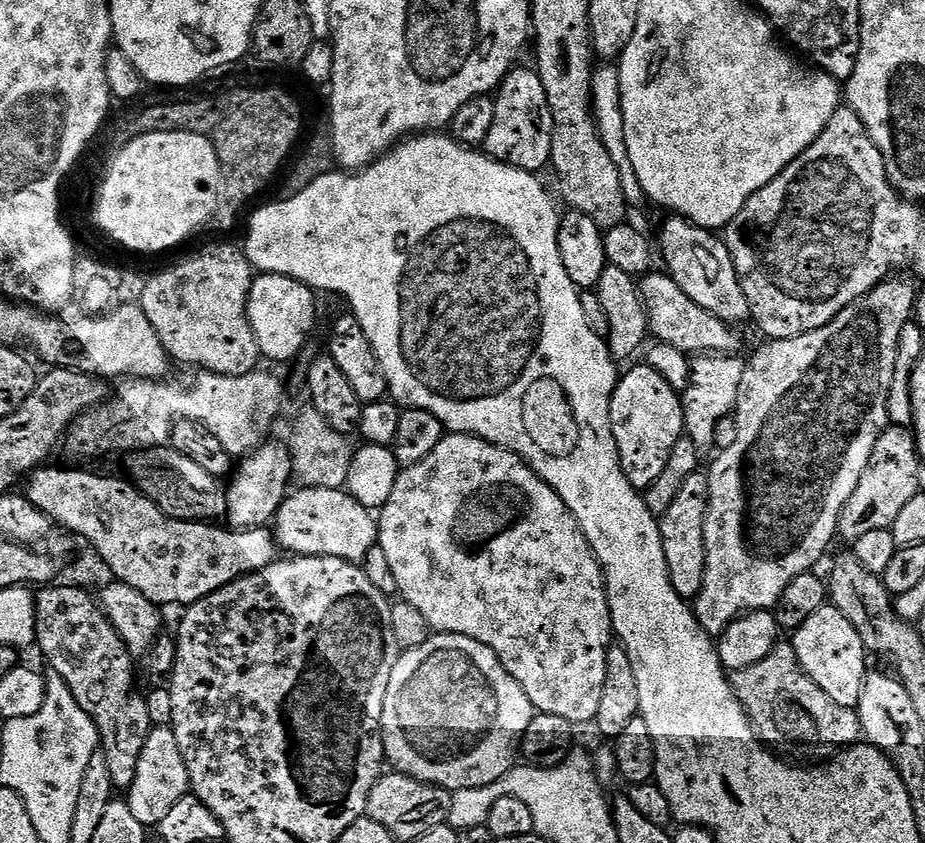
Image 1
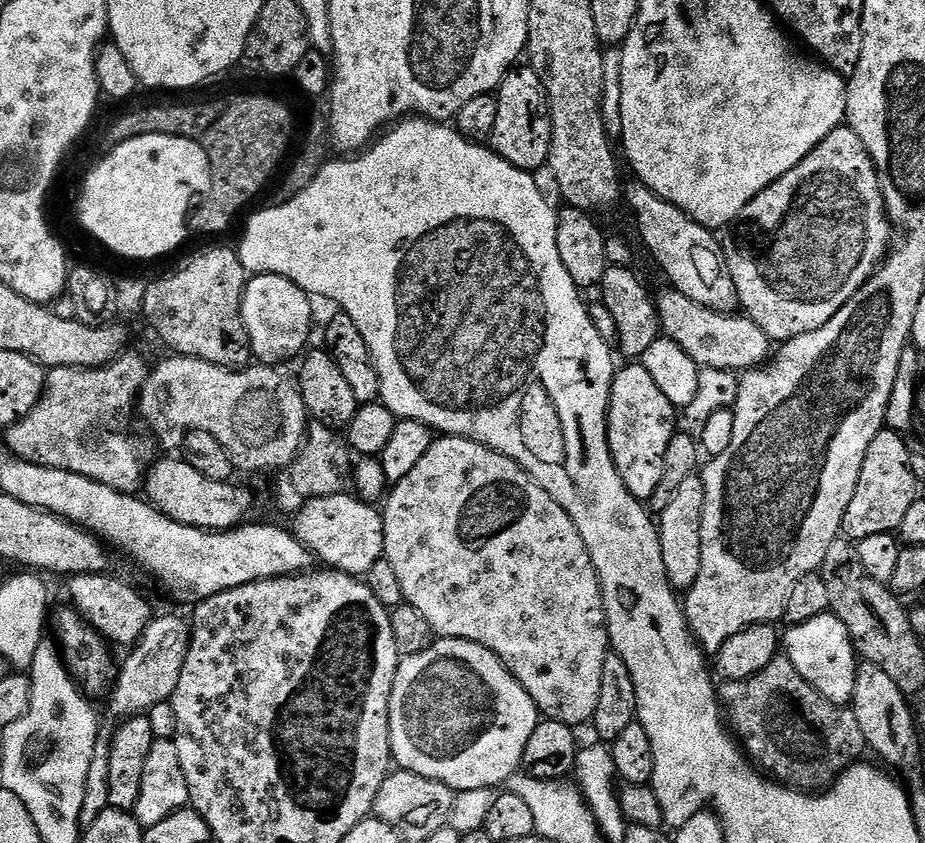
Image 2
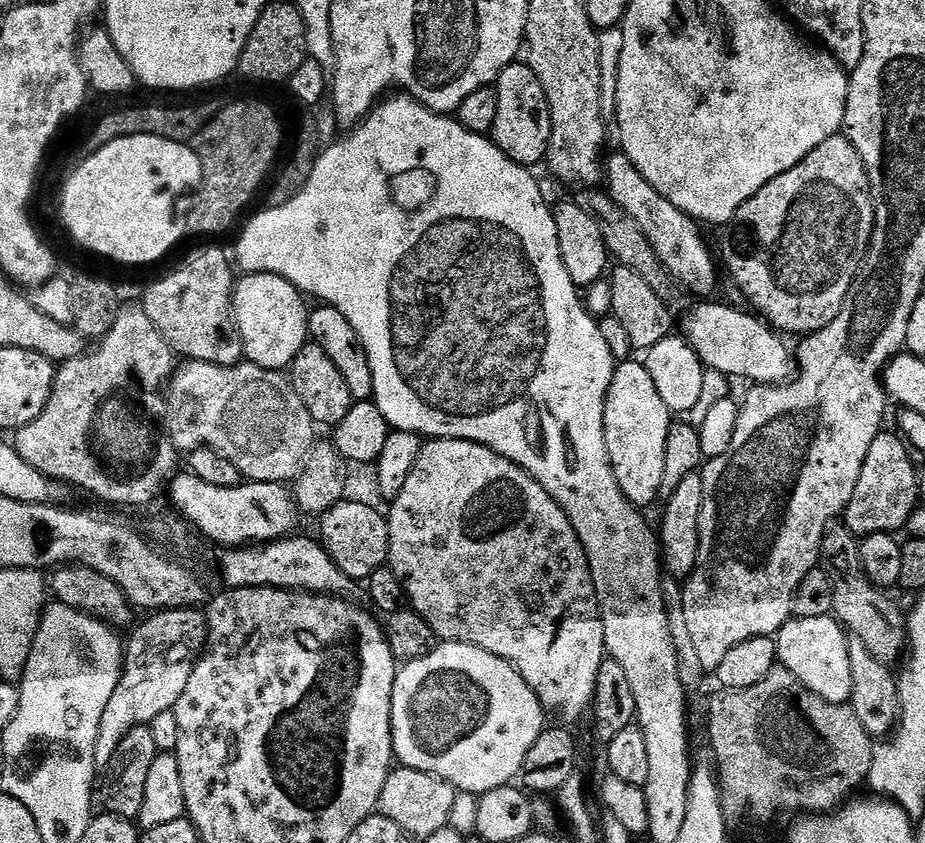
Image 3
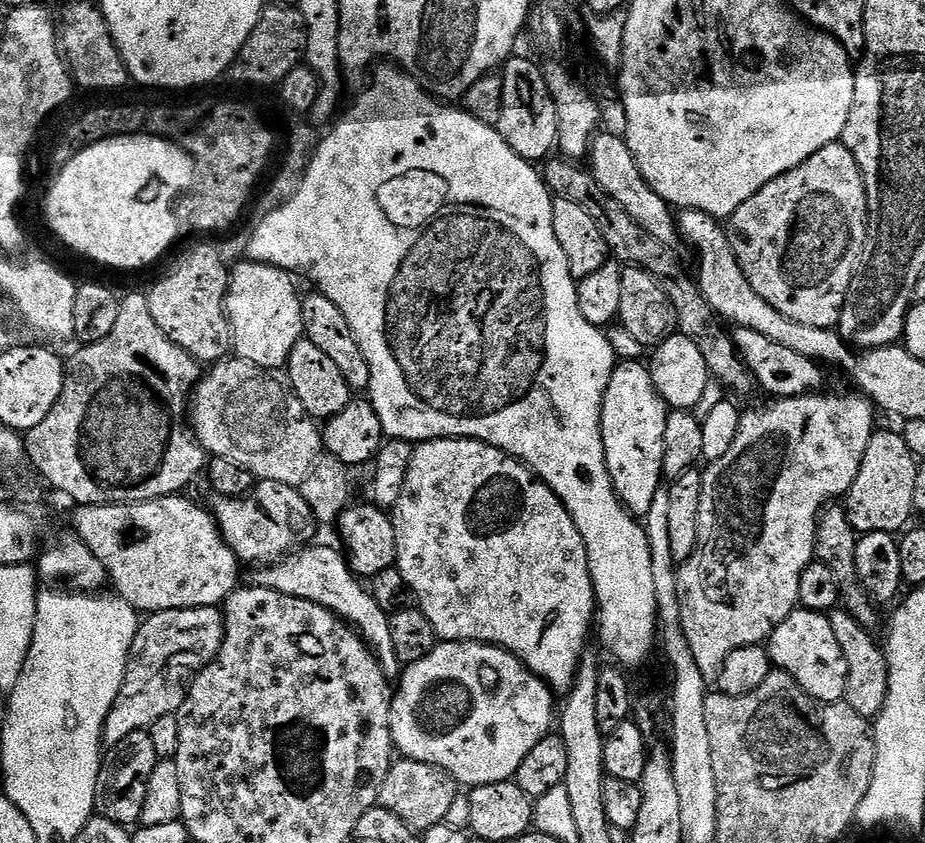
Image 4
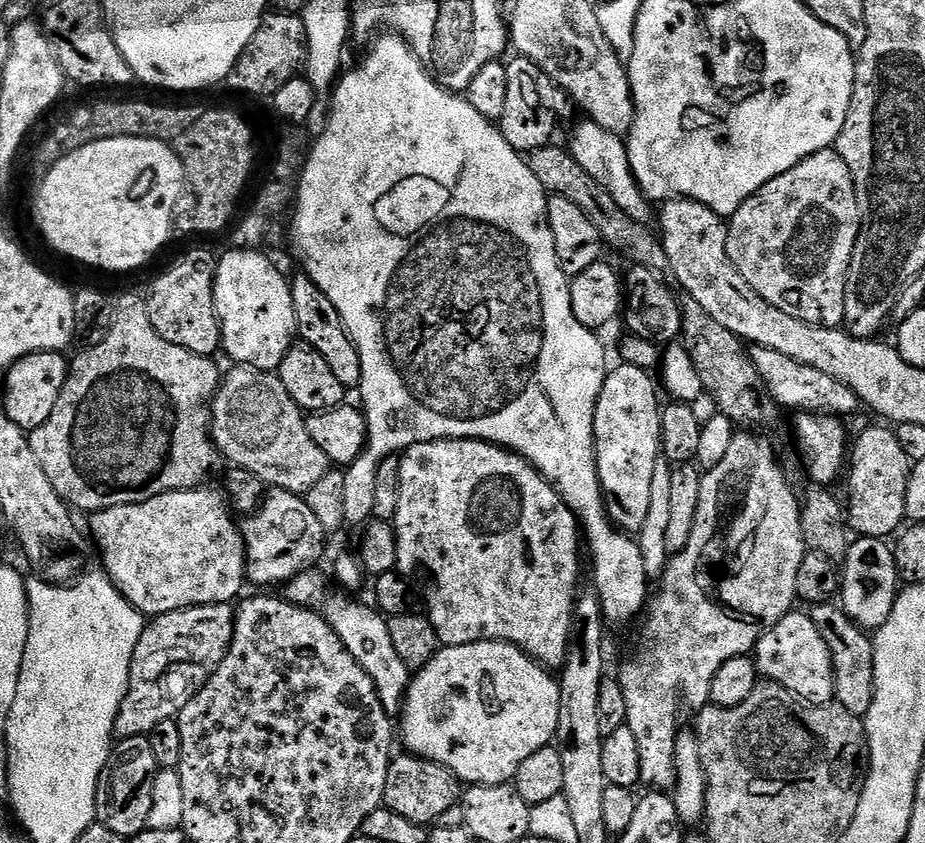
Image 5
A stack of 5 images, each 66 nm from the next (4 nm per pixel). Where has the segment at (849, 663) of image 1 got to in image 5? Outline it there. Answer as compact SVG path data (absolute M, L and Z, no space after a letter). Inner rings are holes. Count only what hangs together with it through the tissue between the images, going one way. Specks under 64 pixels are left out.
M807 611L786 613L756 643L754 659L765 681L786 686L786 690L794 690L794 694L815 704L833 703L836 688L831 648Z

